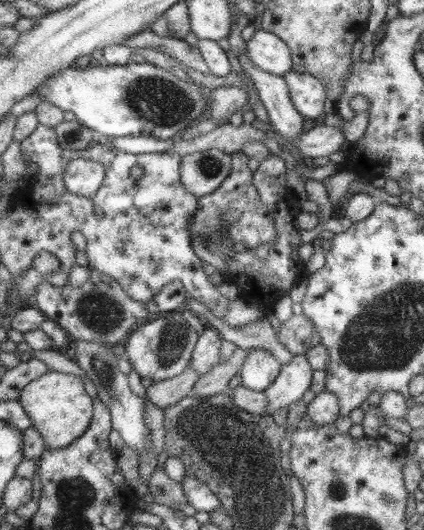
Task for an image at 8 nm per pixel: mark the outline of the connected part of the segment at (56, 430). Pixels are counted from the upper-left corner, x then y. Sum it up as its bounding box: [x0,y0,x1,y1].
[18,371,92,449]

